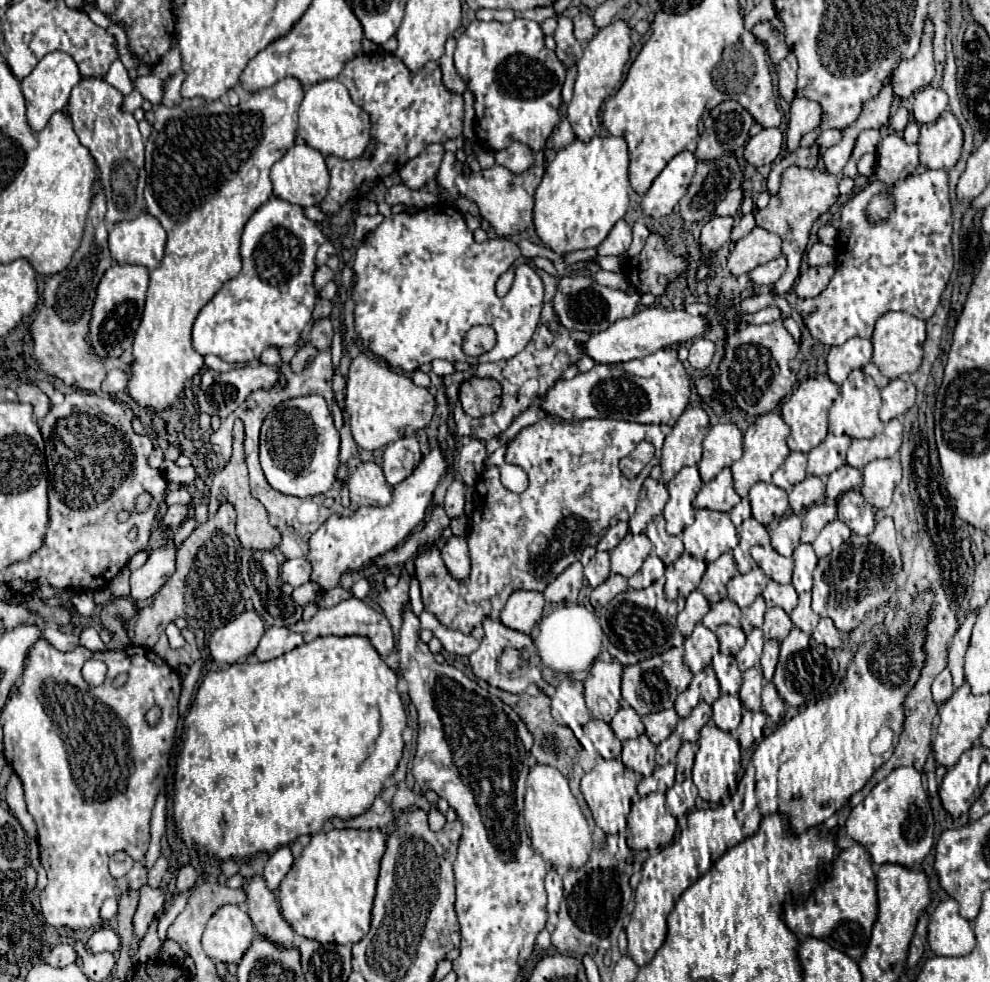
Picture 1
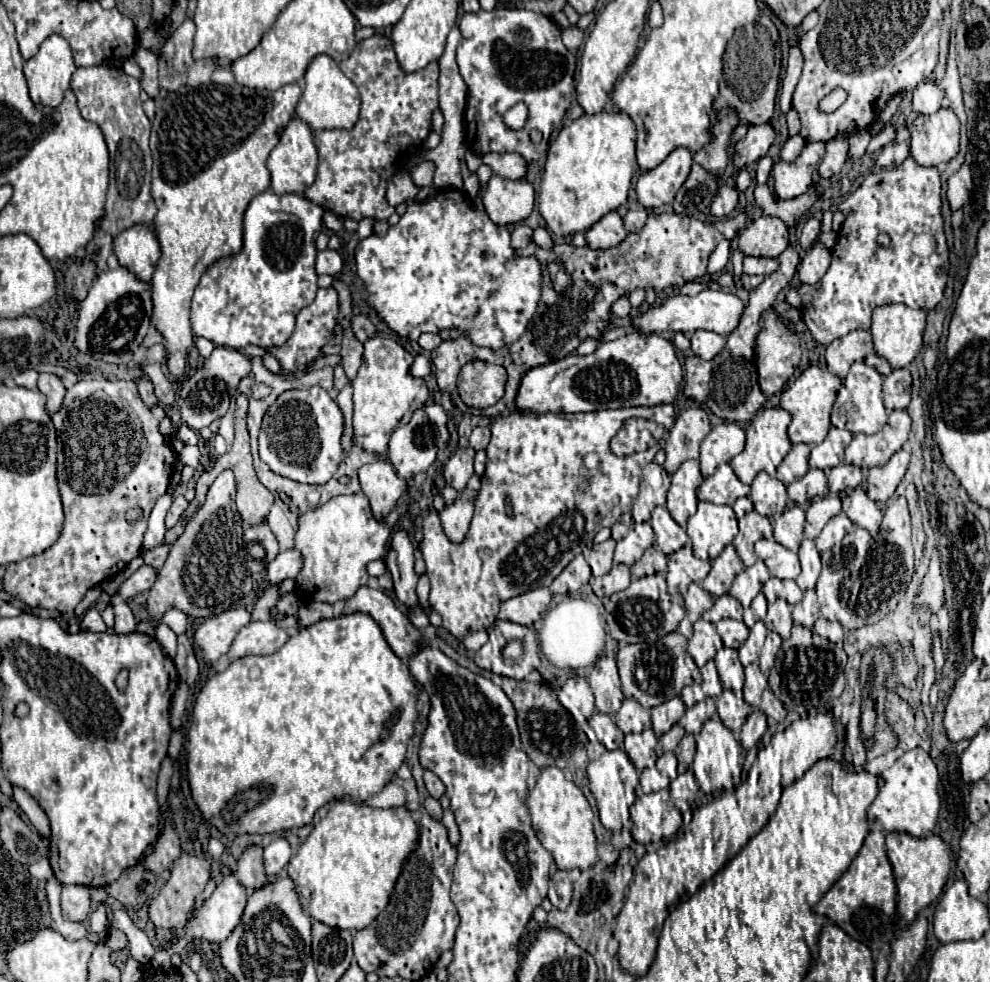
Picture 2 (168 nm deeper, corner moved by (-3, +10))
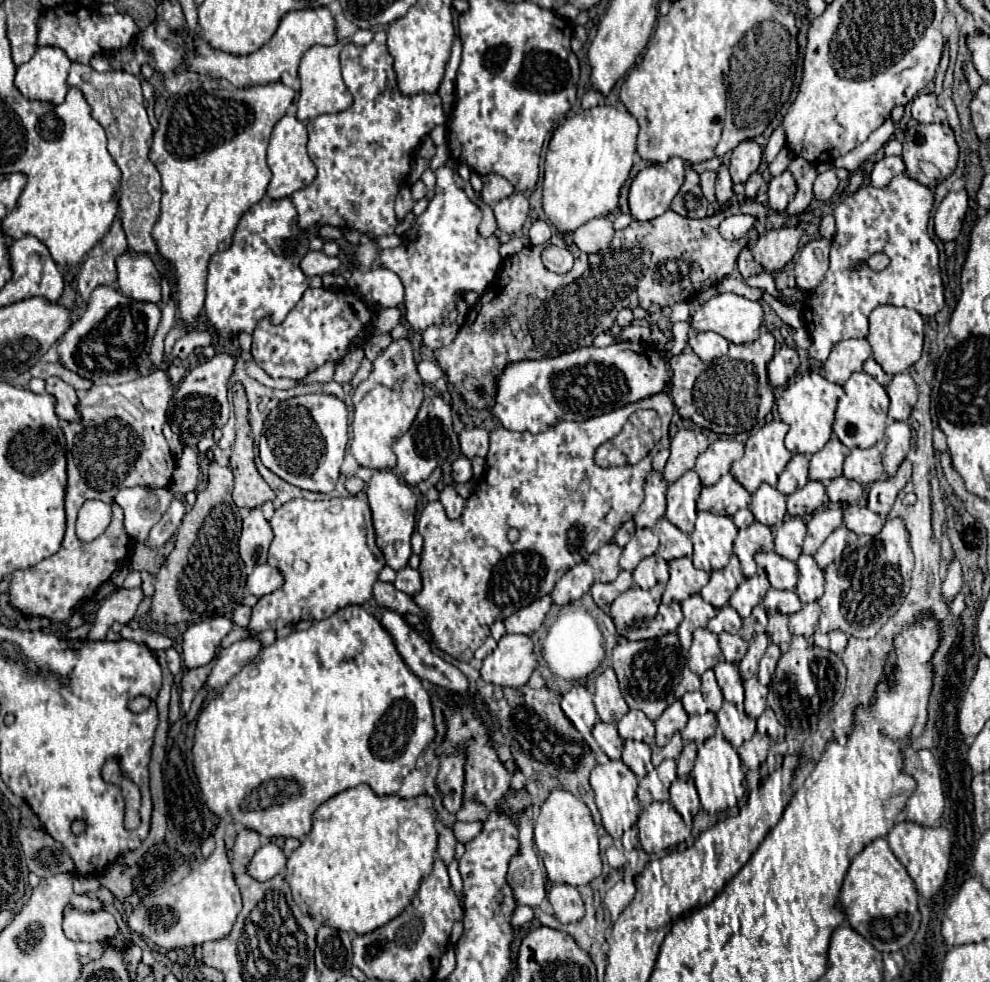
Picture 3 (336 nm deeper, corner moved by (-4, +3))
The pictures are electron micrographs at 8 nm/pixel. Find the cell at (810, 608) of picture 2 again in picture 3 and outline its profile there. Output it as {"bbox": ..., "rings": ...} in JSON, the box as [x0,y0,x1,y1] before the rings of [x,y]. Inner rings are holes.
{"bbox":[789,602,821,640],"rings":[[[817,602],[805,604],[799,612],[789,616],[789,630],[791,630],[791,634],[801,634],[801,636],[805,636],[809,640],[813,636],[813,632],[817,630],[819,614],[821,614],[821,608],[817,606]]]}

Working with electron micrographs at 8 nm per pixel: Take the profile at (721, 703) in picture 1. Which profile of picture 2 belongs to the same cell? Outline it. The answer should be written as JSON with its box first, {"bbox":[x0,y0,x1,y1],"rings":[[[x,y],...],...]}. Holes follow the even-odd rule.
{"bbox":[716,689,752,733],"rings":[[[724,689],[722,695],[716,697],[716,709],[718,709],[722,723],[734,733],[740,731],[742,723],[746,721],[748,713],[752,711],[752,707],[746,701],[738,699],[730,689]]]}

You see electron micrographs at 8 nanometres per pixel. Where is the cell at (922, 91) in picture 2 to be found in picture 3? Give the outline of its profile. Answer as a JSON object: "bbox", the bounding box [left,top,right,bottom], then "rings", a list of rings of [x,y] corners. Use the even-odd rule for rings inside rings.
{"bbox":[911,94,937,122],"rings":[[[919,94],[911,102],[911,116],[917,122],[933,122],[933,110],[937,108],[937,96],[935,94]]]}

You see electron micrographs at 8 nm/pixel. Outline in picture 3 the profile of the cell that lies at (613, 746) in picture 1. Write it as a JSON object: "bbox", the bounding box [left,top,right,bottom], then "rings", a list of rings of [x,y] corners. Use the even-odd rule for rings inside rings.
{"bbox":[593,722,623,760],"rings":[[[597,722],[593,726],[593,736],[601,750],[611,758],[619,760],[623,752],[623,738],[617,734],[617,724],[607,724],[607,722]]]}

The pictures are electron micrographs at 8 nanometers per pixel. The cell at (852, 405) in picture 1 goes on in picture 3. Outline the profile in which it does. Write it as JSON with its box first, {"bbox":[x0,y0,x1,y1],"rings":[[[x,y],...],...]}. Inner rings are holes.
{"bbox":[833,372,889,448],"rings":[[[855,372],[845,384],[843,392],[849,398],[849,404],[839,404],[835,412],[835,424],[833,432],[835,436],[849,448],[869,448],[877,444],[883,438],[885,426],[887,426],[887,406],[889,406],[889,396],[885,388],[869,374],[865,372]]]}

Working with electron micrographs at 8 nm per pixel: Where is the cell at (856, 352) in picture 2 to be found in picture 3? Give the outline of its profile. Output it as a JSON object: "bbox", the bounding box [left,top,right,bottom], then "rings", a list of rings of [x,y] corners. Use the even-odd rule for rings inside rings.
{"bbox":[823,338,871,384],"rings":[[[851,338],[851,340],[843,340],[839,342],[829,358],[823,364],[825,370],[825,378],[835,382],[835,384],[845,384],[845,380],[853,374],[859,372],[863,362],[871,356],[871,346],[867,340],[859,340],[859,338]]]}

